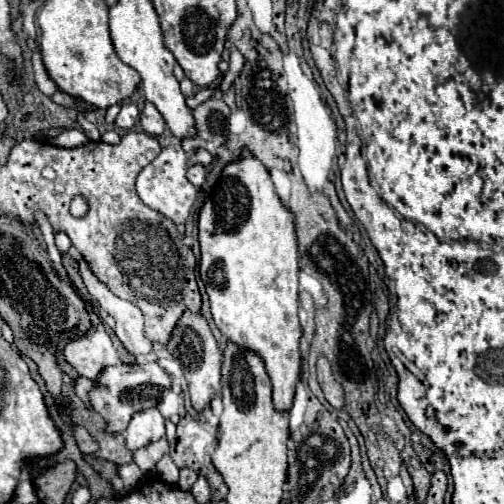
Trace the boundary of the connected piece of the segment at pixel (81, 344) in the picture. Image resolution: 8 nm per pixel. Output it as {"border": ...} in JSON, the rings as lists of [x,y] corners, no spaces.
{"border":[[[104,326],[68,342],[64,356],[80,376],[86,376],[92,382],[98,380],[98,374],[106,366],[114,366],[118,362],[118,352],[112,346],[112,340]]]}

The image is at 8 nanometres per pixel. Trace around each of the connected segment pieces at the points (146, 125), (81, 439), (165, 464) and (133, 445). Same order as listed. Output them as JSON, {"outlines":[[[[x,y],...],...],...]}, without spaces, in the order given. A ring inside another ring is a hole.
{"outlines":[[[[146,102],[144,110],[142,110],[140,124],[142,124],[144,132],[150,134],[150,136],[162,136],[162,132],[164,132],[164,118],[162,118],[162,114],[156,110],[156,106],[150,104],[150,102]]],[[[74,426],[74,436],[76,436],[78,448],[82,454],[96,454],[98,452],[98,442],[94,442],[94,438],[88,434],[86,428]]],[[[164,454],[162,460],[158,462],[158,476],[160,476],[166,484],[176,484],[176,482],[178,482],[178,474],[180,474],[180,470],[178,470],[178,466],[174,464],[174,460],[172,460],[168,454]]],[[[156,408],[144,410],[134,414],[130,426],[128,426],[128,436],[126,436],[126,448],[128,450],[138,450],[148,446],[150,442],[156,442],[164,436],[164,418]]]]}

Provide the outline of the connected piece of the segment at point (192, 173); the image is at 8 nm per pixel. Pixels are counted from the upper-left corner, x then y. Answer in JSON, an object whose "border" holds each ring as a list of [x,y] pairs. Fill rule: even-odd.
{"border":[[[194,164],[194,166],[188,168],[188,180],[190,180],[196,188],[200,188],[200,186],[204,184],[204,178],[206,178],[206,168],[204,168],[202,164]]]}

